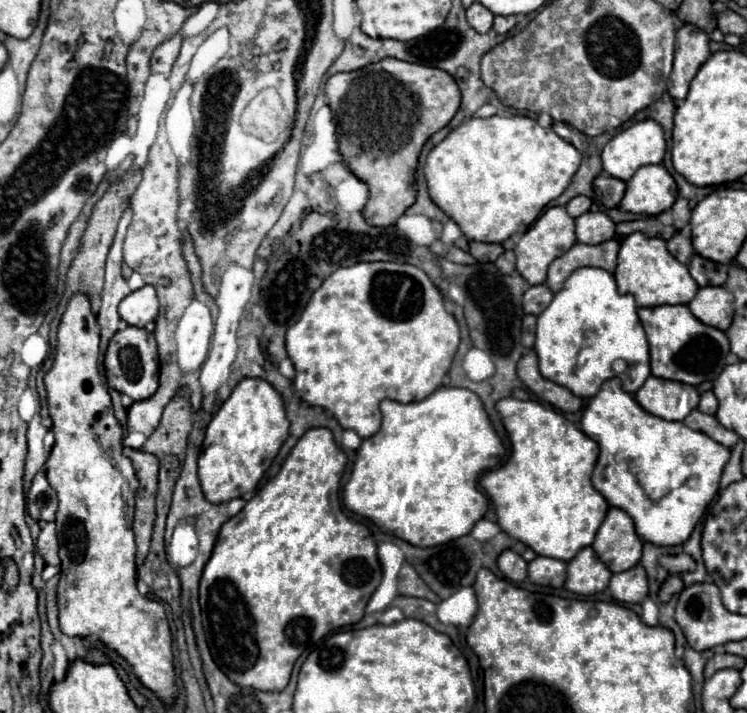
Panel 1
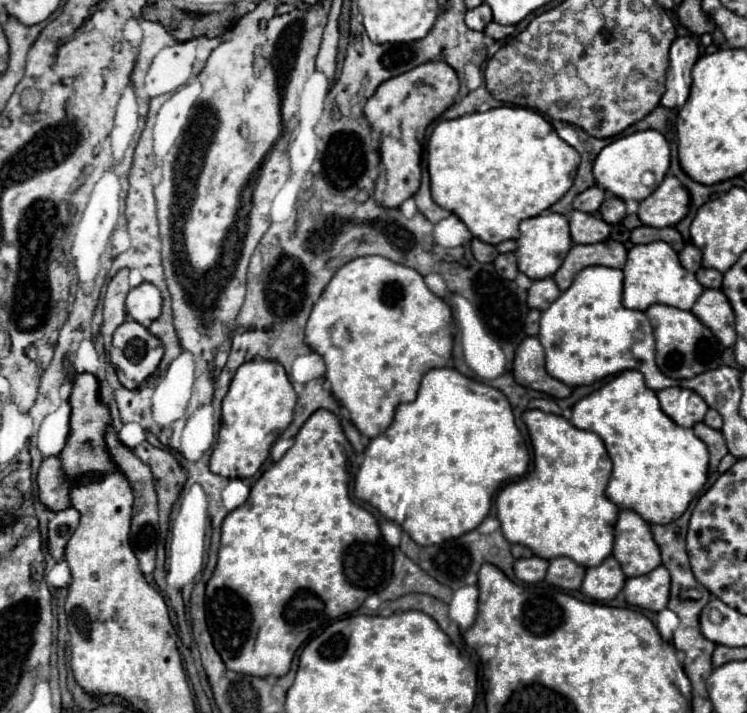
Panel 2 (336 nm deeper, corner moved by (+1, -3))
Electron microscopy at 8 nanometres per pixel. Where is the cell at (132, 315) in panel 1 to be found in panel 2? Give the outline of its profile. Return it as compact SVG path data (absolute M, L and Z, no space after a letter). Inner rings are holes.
M142 283L134 287L126 297L126 313L144 327L150 327L154 319L160 317L162 295L152 283Z

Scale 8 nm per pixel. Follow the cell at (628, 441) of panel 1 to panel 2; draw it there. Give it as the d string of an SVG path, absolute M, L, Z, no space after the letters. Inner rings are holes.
M622 371L604 383L598 391L580 399L572 407L572 425L584 431L592 431L602 437L608 455L612 459L612 477L606 487L606 497L620 509L638 513L650 525L668 525L676 521L700 493L708 479L708 447L694 435L692 429L676 425L662 413L654 391L648 391L640 371Z

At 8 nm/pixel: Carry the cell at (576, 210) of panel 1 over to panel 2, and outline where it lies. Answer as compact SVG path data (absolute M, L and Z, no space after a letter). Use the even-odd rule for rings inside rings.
M594 185L594 187L582 191L582 193L576 197L574 203L572 203L572 207L578 209L578 211L584 211L584 213L594 213L594 211L598 211L600 203L604 201L604 197L606 197L604 189Z

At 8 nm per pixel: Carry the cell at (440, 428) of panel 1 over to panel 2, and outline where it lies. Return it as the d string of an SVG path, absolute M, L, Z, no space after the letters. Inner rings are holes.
M442 367L442 369L432 369L424 375L422 379L422 385L420 385L420 393L416 397L416 401L412 403L404 403L396 409L396 415L394 415L394 421L390 423L390 427L386 431L382 431L378 437L374 437L370 441L370 445L366 447L364 451L364 463L360 465L358 469L358 475L354 479L354 495L360 499L360 501L368 501L372 507L376 507L386 519L398 523L418 545L436 545L436 543L444 543L448 539L456 539L472 529L476 529L484 517L488 515L490 511L490 505L492 505L492 497L494 493L498 491L498 487L514 477L520 477L528 471L528 463L530 463L530 457L528 457L528 449L524 447L524 439L518 431L518 427L514 425L514 415L512 415L512 409L506 401L506 397L490 387L490 385L484 385L484 383L474 383L470 381L468 377L460 375L456 369L452 367Z

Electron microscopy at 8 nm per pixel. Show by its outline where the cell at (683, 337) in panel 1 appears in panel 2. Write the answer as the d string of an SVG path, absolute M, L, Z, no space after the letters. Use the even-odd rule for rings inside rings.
M652 305L646 309L646 315L654 327L656 365L660 367L660 371L666 377L690 379L698 373L716 369L720 365L722 347L720 347L718 339L690 311L680 311L676 307L668 307L668 305Z

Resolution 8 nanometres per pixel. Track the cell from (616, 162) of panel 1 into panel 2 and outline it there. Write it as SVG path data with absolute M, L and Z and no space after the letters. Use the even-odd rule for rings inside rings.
M646 129L620 137L606 145L594 161L594 179L602 189L610 191L612 195L624 201L628 199L642 201L662 183L668 167L670 167L670 147L666 137L656 129Z

